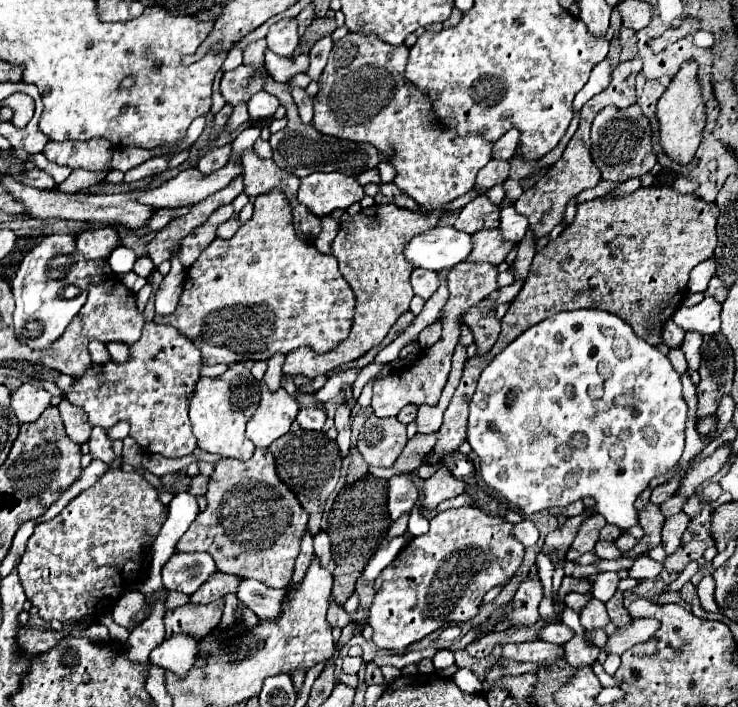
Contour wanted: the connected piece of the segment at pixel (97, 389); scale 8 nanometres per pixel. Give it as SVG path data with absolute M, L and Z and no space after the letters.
M146 322L142 338L130 346L128 362L116 364L110 358L102 366L102 372L94 372L88 366L64 394L68 402L84 408L92 426L108 430L118 422L128 422L130 436L146 454L182 458L196 450L198 444L188 418L188 400L200 380L202 354L190 338L174 326Z

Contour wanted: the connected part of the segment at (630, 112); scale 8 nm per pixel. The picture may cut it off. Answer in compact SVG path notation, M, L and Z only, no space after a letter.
M632 104L628 108L616 108L606 106L602 108L594 122L592 122L592 160L600 166L602 180L616 180L624 182L630 178L640 178L646 172L650 172L658 158L652 150L652 128L650 120L644 116L638 104Z

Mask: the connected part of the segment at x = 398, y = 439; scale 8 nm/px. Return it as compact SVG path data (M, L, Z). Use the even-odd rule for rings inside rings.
M370 416L358 436L358 450L370 466L392 466L406 446L406 426L392 418Z

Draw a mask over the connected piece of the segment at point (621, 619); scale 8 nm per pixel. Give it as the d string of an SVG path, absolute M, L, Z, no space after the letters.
M616 592L616 594L605 603L608 616L614 626L622 626L624 622L630 622L630 620L632 620L630 614L628 614L628 610L624 608L622 600L624 600L624 594L622 594L622 592Z

